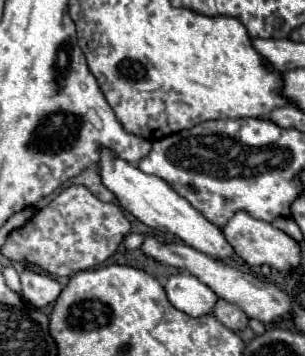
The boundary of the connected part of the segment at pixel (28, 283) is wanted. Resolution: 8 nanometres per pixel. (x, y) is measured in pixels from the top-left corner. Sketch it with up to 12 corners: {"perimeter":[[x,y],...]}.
{"perimeter":[[21,272],[21,294],[45,308],[61,294],[61,284],[47,274]]}

